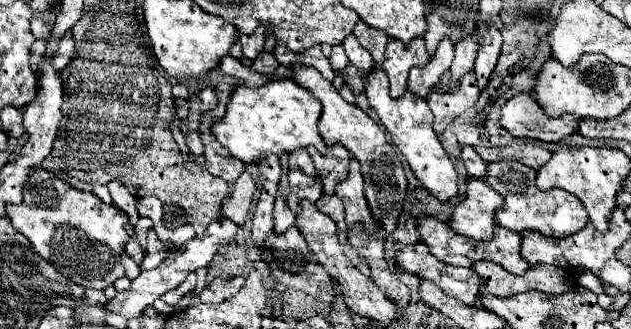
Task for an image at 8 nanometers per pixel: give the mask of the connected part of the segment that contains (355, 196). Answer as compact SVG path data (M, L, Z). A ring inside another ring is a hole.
M349 157L349 173L343 181L335 185L335 195L345 203L345 221L347 223L363 221L367 233L373 233L371 209L367 205L363 191L363 175L359 161L355 161L355 157Z

